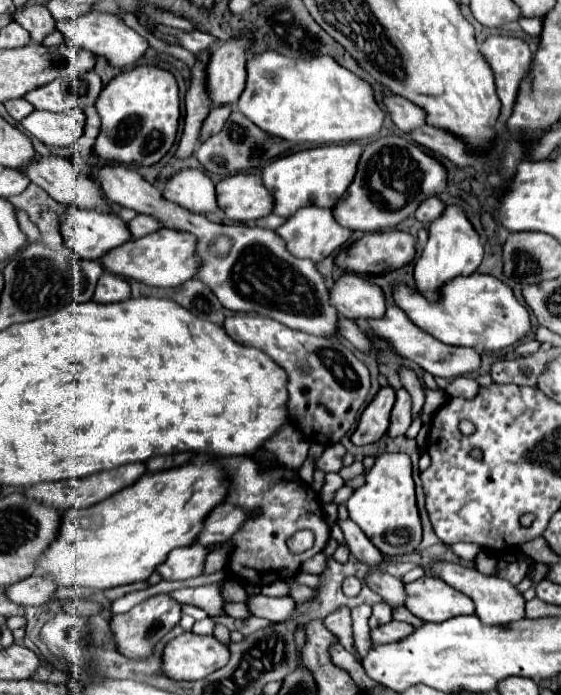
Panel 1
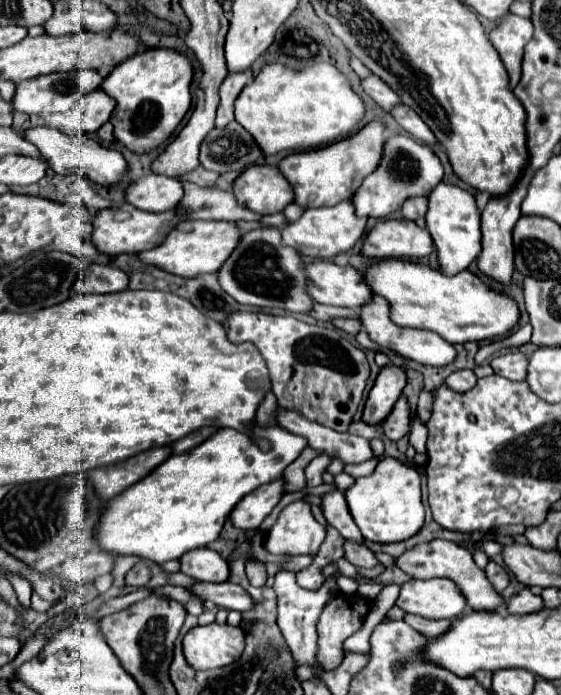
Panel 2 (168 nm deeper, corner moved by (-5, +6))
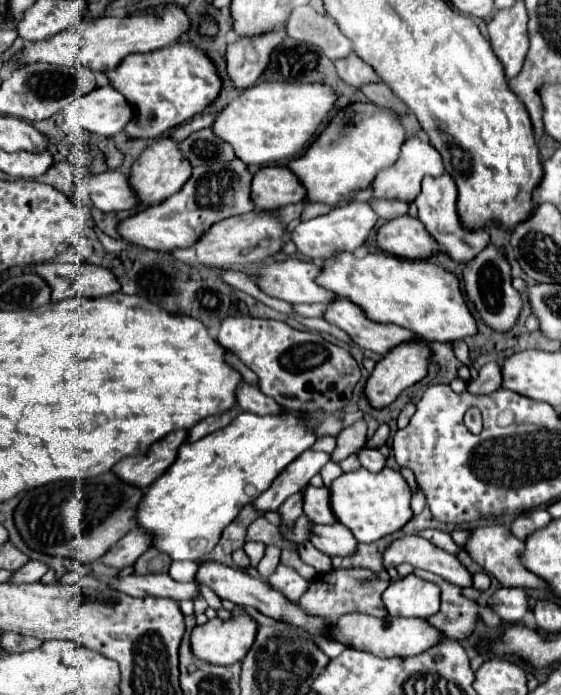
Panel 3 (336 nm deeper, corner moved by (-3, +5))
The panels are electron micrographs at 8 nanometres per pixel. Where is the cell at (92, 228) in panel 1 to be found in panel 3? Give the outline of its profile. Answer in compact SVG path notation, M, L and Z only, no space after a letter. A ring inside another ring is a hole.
M239 158L225 164L197 166L193 168L191 178L187 180L181 192L173 194L157 206L149 206L137 212L135 216L127 218L119 226L119 232L125 240L149 250L173 252L177 248L189 248L205 234L205 230L209 230L209 226L225 218L255 210L255 204L251 200L251 180L253 174Z

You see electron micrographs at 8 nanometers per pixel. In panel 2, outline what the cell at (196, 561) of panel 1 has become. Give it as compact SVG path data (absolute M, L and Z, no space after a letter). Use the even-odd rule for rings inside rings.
M191 549L187 555L179 559L181 567L179 571L197 579L197 581L209 581L209 583L221 583L229 577L229 565L227 561L213 549Z

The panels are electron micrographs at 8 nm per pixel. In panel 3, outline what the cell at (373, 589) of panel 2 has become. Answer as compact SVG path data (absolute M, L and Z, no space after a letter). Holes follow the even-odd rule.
M415 569L415 574L419 574L423 580L431 580L441 589L439 612L433 614L433 618L429 618L429 622L451 640L469 638L479 620L479 604L475 600L461 596L459 586L453 586L431 572Z

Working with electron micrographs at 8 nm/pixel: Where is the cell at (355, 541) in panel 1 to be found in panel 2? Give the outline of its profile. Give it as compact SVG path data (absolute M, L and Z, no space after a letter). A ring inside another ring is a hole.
M333 491L329 495L323 497L323 515L327 519L327 523L331 523L345 539L351 539L355 543L365 543L363 535L359 533L359 527L355 525L349 509L347 509L347 501L343 491Z

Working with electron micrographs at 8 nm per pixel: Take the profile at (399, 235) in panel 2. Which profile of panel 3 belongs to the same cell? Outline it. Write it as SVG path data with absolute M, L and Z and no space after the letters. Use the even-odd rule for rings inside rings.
M409 214L383 224L377 232L377 242L385 252L409 260L425 260L439 252L439 244L425 226Z

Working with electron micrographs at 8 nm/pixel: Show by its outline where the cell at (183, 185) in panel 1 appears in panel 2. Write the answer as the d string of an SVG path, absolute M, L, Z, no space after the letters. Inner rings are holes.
M151 173L147 177L133 181L125 189L125 197L131 205L143 211L161 213L165 209L175 209L179 205L179 201L183 199L183 185L173 177Z

